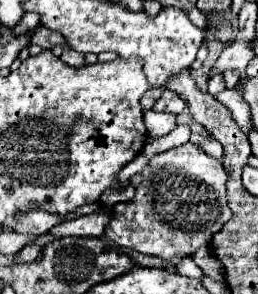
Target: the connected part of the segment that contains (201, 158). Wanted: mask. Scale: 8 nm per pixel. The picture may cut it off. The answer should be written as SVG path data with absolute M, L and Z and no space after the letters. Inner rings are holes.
M191 142L155 154L143 170L143 182L137 186L133 200L125 204L125 212L121 214L121 206L113 208L113 220L107 226L105 236L117 246L161 256L163 260L177 264L183 256L207 248L211 236L231 218L225 182L227 174L221 162Z

